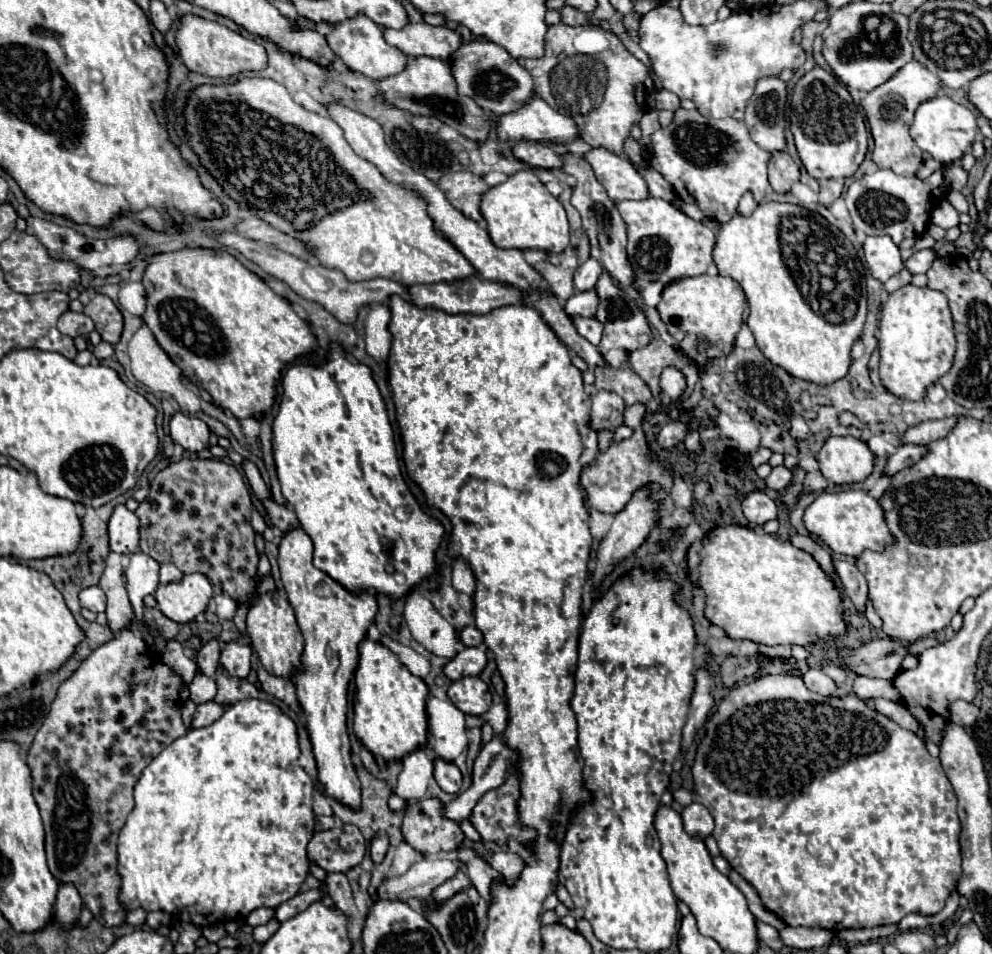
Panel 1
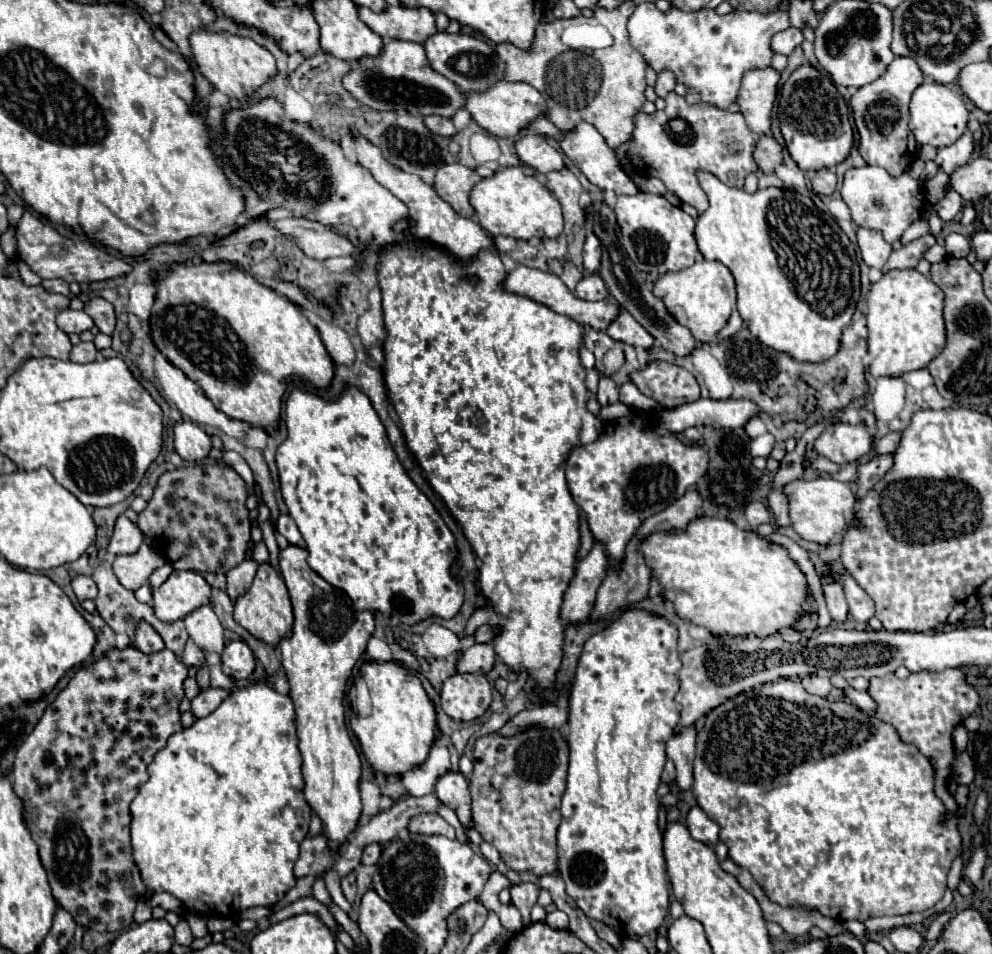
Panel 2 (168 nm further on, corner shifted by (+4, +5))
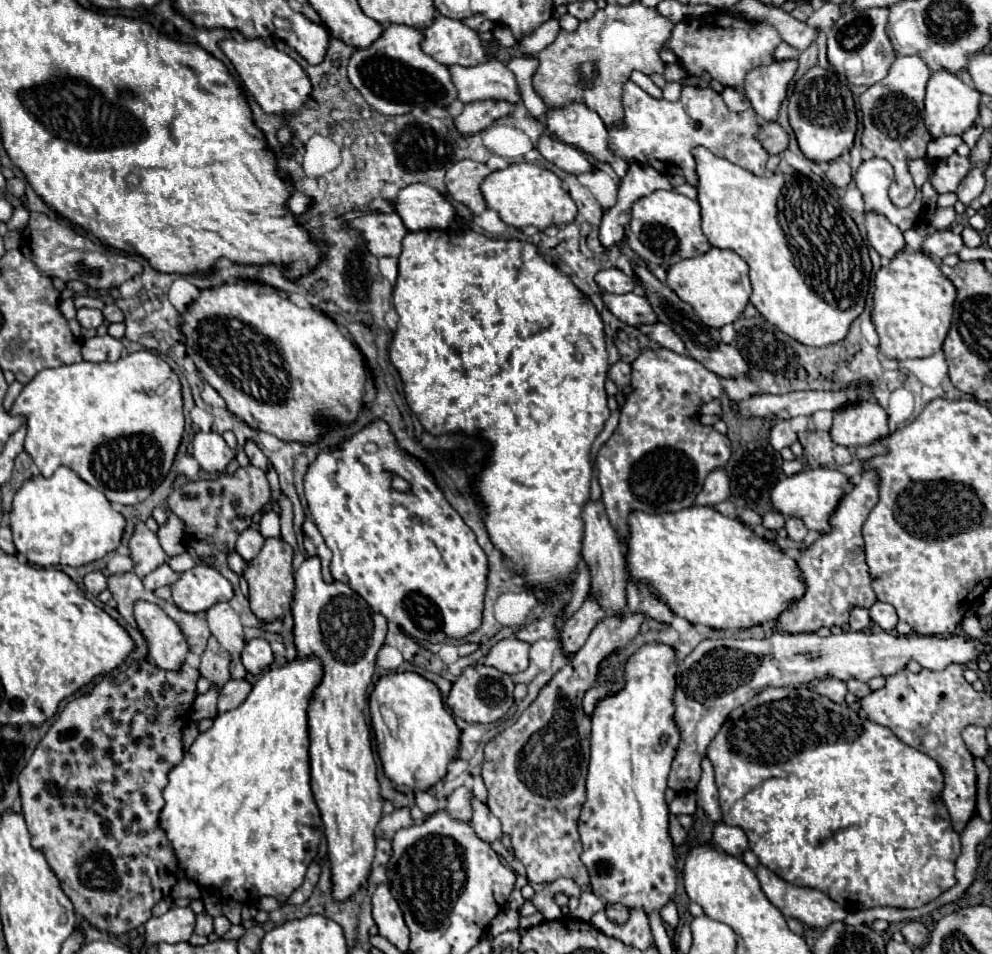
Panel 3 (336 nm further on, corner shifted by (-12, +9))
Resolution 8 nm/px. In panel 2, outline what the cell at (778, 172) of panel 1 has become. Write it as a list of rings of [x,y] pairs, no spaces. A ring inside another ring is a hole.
[[[762,135],[758,139],[754,159],[756,159],[758,167],[762,169],[762,173],[770,175],[770,173],[774,173],[774,169],[778,165],[782,165],[782,147],[776,143],[776,139],[772,135]]]

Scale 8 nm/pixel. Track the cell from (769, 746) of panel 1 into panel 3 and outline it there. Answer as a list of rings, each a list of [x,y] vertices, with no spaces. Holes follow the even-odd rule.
[[[806,685],[782,687],[782,689],[768,687],[760,695],[756,695],[754,699],[750,699],[748,703],[744,703],[742,707],[730,713],[728,721],[722,725],[720,733],[716,735],[716,739],[708,749],[708,759],[712,761],[716,787],[720,791],[724,823],[732,827],[740,827],[748,835],[750,849],[756,851],[760,863],[766,865],[784,881],[798,887],[812,887],[824,891],[832,901],[836,901],[848,913],[880,907],[880,905],[904,907],[904,909],[922,907],[956,883],[954,863],[956,857],[960,855],[960,835],[952,831],[948,811],[936,795],[936,791],[940,791],[940,787],[944,785],[944,777],[940,775],[938,763],[932,757],[900,743],[900,739],[896,739],[896,735],[892,735],[888,727],[880,727],[868,721],[866,717],[862,717],[860,713],[850,711],[846,703],[842,705],[832,703],[830,699],[824,699],[822,695],[808,689]]]

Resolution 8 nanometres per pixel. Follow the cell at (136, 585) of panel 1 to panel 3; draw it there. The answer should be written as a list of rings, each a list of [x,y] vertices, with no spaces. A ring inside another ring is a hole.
[[[182,553],[182,555],[176,555],[172,559],[168,559],[168,565],[176,571],[176,573],[184,573],[188,569],[192,569],[196,565],[196,561],[188,555],[188,553]]]

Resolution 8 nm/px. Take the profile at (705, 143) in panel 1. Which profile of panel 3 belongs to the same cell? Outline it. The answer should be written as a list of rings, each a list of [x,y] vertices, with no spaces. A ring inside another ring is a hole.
[[[626,81],[622,87],[622,105],[624,119],[622,125],[608,127],[608,145],[616,157],[626,161],[636,161],[644,165],[652,165],[662,171],[666,167],[668,175],[684,175],[686,183],[696,187],[696,163],[692,159],[692,147],[706,147],[714,155],[724,157],[754,175],[764,175],[768,153],[756,139],[758,117],[752,109],[742,113],[732,113],[720,93],[704,87],[684,85],[680,99],[676,103],[666,99],[654,99],[646,91],[642,91],[632,81]]]

